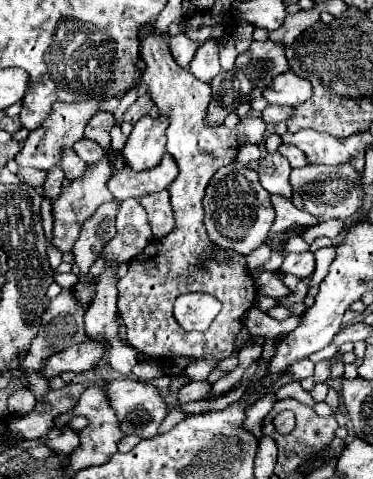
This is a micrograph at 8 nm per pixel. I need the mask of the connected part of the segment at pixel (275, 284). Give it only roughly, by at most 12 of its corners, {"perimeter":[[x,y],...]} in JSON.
{"perimeter":[[262,272],[256,282],[258,294],[284,302],[290,290],[280,274]]}

